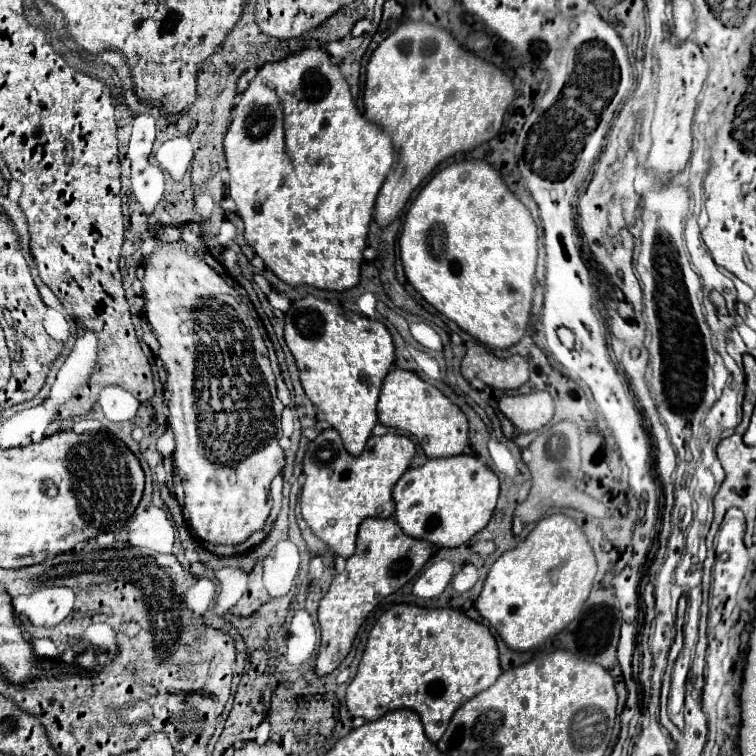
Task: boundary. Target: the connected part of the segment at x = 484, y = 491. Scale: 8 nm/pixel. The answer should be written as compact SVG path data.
M474 453L428 459L422 467L410 467L396 483L394 519L410 537L440 543L442 547L458 547L488 525L498 491L498 475Z

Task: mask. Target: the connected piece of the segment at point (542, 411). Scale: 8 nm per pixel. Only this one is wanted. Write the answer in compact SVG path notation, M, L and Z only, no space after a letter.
M534 391L528 395L504 395L498 405L500 411L522 433L542 429L554 415L554 399L548 391Z

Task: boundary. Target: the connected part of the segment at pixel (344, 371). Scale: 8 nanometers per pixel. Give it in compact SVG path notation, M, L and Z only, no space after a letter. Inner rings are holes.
M306 295L300 301L292 301L286 313L284 339L300 369L300 381L306 395L316 405L316 409L324 415L324 419L340 433L346 451L350 455L360 455L368 437L372 435L374 425L378 423L376 405L378 405L378 393L382 381L388 375L390 367L394 365L394 343L390 331L382 321L356 315L344 309L342 305L332 305L330 301L318 299L314 295Z

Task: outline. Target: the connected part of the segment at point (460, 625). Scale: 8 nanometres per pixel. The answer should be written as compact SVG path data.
M398 603L382 613L372 627L358 673L346 689L346 705L352 717L364 717L366 721L380 719L390 709L412 709L420 715L428 739L436 743L444 735L454 711L476 693L488 689L500 673L498 645L486 625L466 617L458 609L424 609Z

